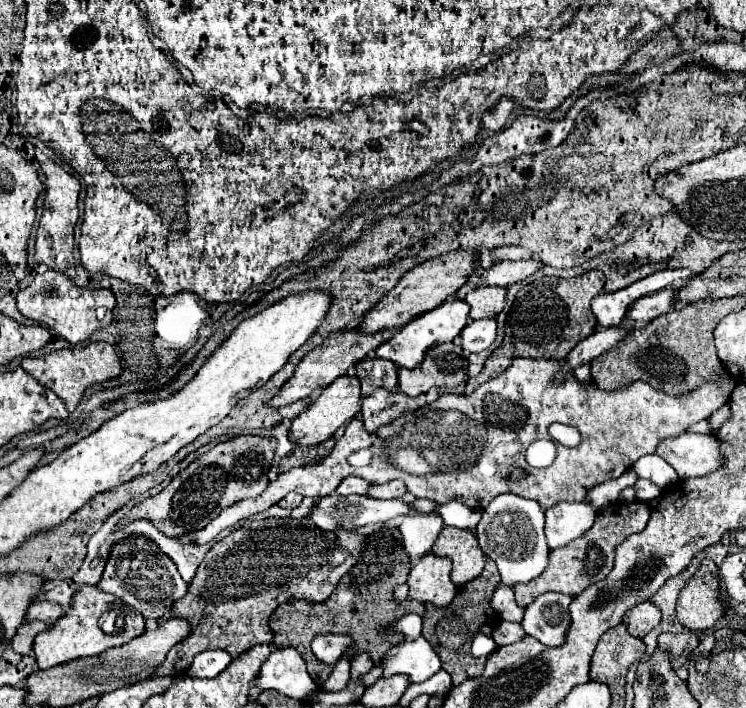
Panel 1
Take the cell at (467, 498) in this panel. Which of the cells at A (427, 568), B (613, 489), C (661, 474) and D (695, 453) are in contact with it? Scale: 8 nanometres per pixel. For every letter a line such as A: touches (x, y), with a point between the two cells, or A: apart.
A: apart
B: touches (605, 481)
C: touches (641, 457)
D: touches (668, 438)

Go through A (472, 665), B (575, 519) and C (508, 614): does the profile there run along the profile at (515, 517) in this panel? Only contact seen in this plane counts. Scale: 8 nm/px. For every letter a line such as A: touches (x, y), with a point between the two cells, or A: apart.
A: touches (496, 567)
B: touches (544, 531)
C: touches (506, 585)

